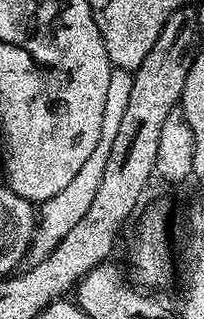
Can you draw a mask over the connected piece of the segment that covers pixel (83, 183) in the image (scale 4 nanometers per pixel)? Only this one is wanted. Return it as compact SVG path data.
M111 70L108 77L108 94L104 101L104 122L100 125L100 141L96 141L96 149L92 149L88 161L84 161L84 166L76 172L76 177L72 177L72 182L60 193L56 193L56 197L41 204L41 218L43 215L55 227L55 232L61 233L72 229L72 225L76 225L76 221L80 221L84 213L88 213L88 209L92 206L96 189L104 174L104 164L108 162L108 153L112 149L112 140L116 138L116 133L120 130L120 121L124 118L128 106L128 96L132 94L133 80L134 76L129 71Z

